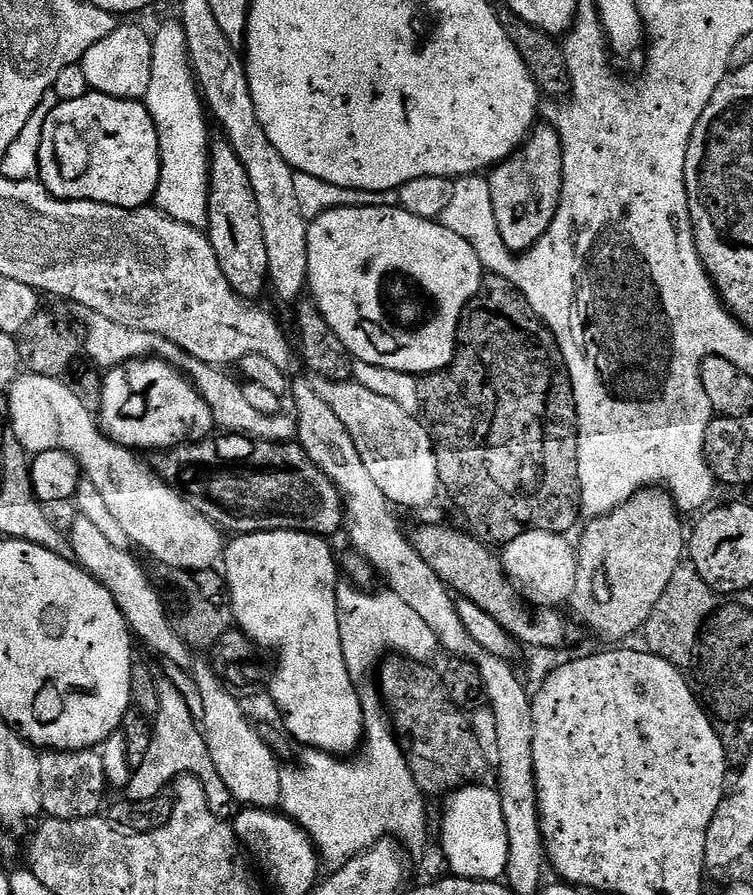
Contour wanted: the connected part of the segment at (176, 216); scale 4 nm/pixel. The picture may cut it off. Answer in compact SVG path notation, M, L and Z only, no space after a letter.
M175 19L168 20L151 41L152 73L146 103L160 143L160 181L154 204L170 219L200 228L208 223L210 139L204 126L206 108L190 63L184 28Z

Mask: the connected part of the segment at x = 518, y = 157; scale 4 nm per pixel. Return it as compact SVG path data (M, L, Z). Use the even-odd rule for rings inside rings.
M551 123L539 124L529 131L524 142L512 155L491 169L492 177L486 188L500 241L513 254L531 249L544 237L544 231L551 226L556 216L556 206L560 203L560 179L564 173L564 150L560 133Z

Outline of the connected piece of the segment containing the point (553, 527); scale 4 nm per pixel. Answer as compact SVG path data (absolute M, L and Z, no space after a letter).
M492 274L481 283L479 290L468 300L468 305L464 307L464 312L460 315L460 325L456 331L456 352L451 362L440 372L421 375L418 381L419 415L422 417L423 426L429 432L429 438L436 451L439 487L445 493L448 491L449 498L456 503L457 510L464 515L464 520L468 523L467 531L480 543L489 546L497 546L496 544L507 546L510 542L514 542L514 538L534 530L568 534L576 522L576 512L578 516L578 496L574 491L576 432L574 431L574 401L570 391L570 381L554 355L552 333L533 315L524 297L507 279Z

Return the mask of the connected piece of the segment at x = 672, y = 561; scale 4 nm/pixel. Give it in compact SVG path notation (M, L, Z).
M653 486L635 492L625 504L620 504L604 516L593 516L587 521L584 533L580 536L580 545L574 548L574 582L571 595L566 601L571 617L590 628L595 636L614 646L623 643L627 636L632 636L643 629L650 618L662 590L674 576L686 556L686 528L680 525L676 506L667 492Z

